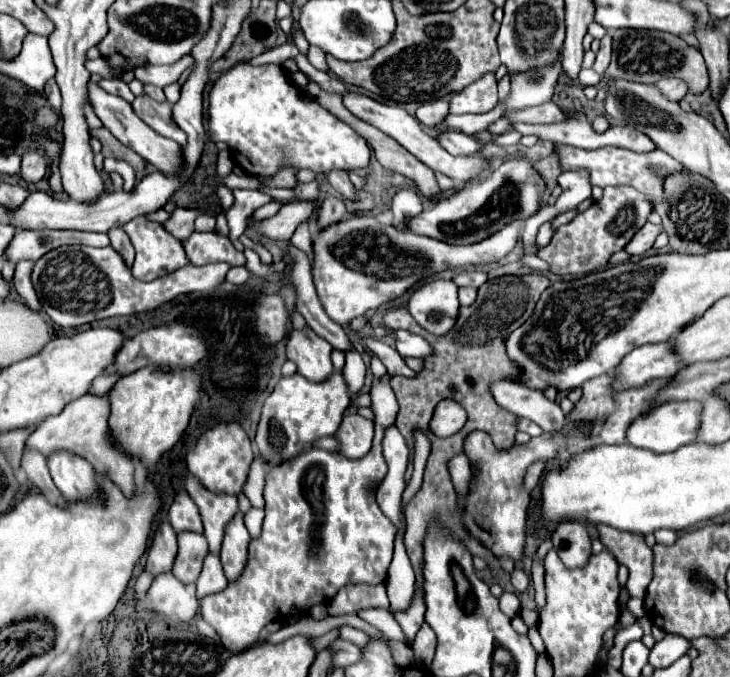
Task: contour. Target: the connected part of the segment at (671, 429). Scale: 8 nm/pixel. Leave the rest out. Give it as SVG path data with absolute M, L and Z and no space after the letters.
M667 401L661 407L653 409L651 413L639 417L631 427L627 429L627 439L631 445L641 449L651 449L655 453L667 453L675 451L681 445L687 445L697 439L699 429L699 417L701 417L703 405L699 401Z

